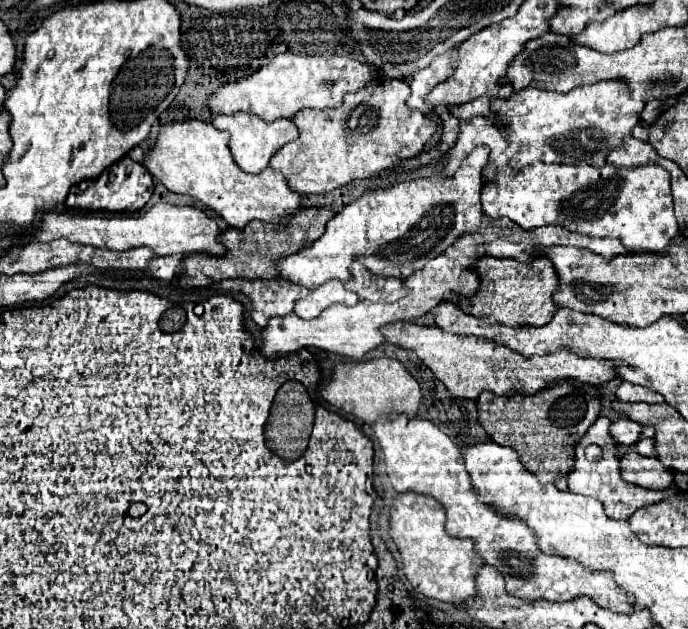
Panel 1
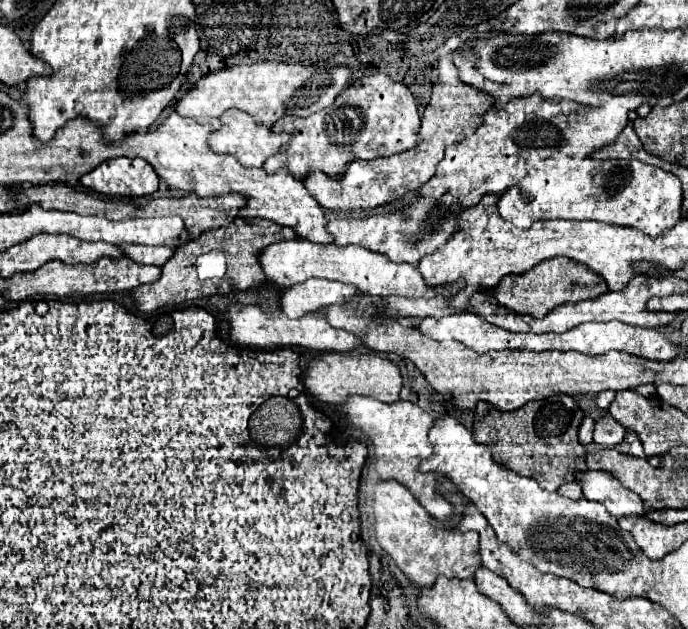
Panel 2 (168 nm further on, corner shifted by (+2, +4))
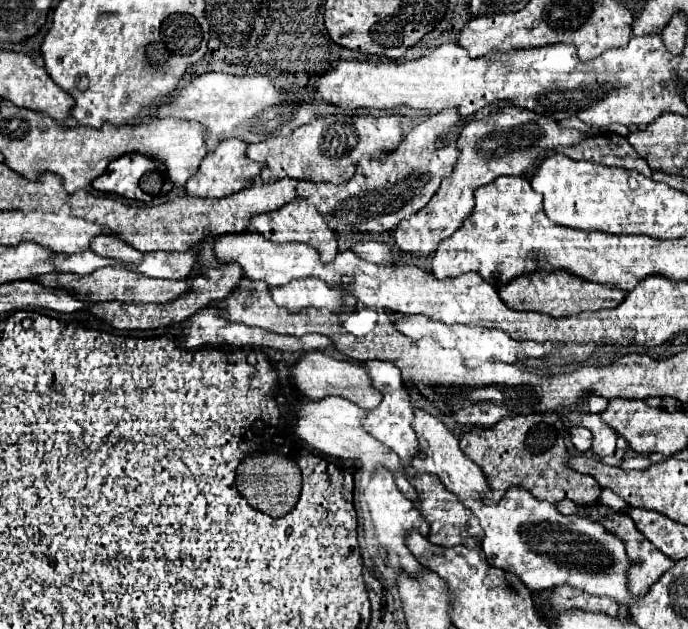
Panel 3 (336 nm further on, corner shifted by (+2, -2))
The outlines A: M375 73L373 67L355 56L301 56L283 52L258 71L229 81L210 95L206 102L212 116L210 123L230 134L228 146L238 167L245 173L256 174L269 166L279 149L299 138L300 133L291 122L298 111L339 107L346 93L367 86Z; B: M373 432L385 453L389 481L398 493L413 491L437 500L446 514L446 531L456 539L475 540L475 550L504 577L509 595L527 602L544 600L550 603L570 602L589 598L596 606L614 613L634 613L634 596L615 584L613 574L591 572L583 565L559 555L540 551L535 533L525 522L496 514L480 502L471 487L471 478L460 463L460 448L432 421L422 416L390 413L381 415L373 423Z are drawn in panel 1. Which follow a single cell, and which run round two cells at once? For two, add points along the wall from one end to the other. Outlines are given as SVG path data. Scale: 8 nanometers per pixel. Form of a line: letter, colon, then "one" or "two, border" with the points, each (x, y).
A: two, border (212, 116), (221, 113), (246, 111), (268, 121), (279, 118), (290, 119)
B: one

